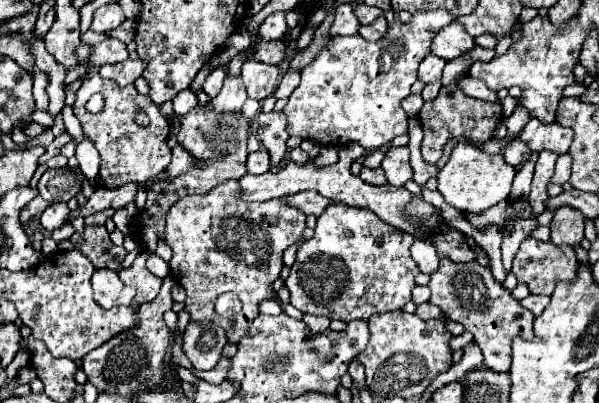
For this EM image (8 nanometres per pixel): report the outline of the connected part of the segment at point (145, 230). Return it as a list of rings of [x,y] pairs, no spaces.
[[[211,103],[205,105],[197,105],[195,109],[191,109],[183,119],[181,119],[181,129],[177,133],[179,145],[185,151],[191,151],[191,155],[197,161],[203,161],[203,167],[193,167],[187,173],[169,179],[169,171],[165,169],[161,173],[161,177],[151,183],[147,189],[147,202],[145,208],[139,211],[131,223],[131,235],[139,239],[141,243],[141,251],[135,259],[135,263],[129,269],[119,271],[119,277],[123,279],[125,285],[133,285],[137,289],[135,295],[135,305],[141,305],[145,301],[153,301],[161,289],[161,279],[155,277],[153,273],[149,273],[149,269],[145,267],[145,261],[149,255],[155,253],[159,239],[163,239],[163,231],[165,231],[165,217],[171,209],[171,205],[189,195],[189,193],[209,193],[213,187],[231,181],[231,179],[241,179],[243,175],[247,175],[247,139],[249,139],[249,119],[241,113],[241,111],[229,111],[229,113],[217,113],[213,109]]]

